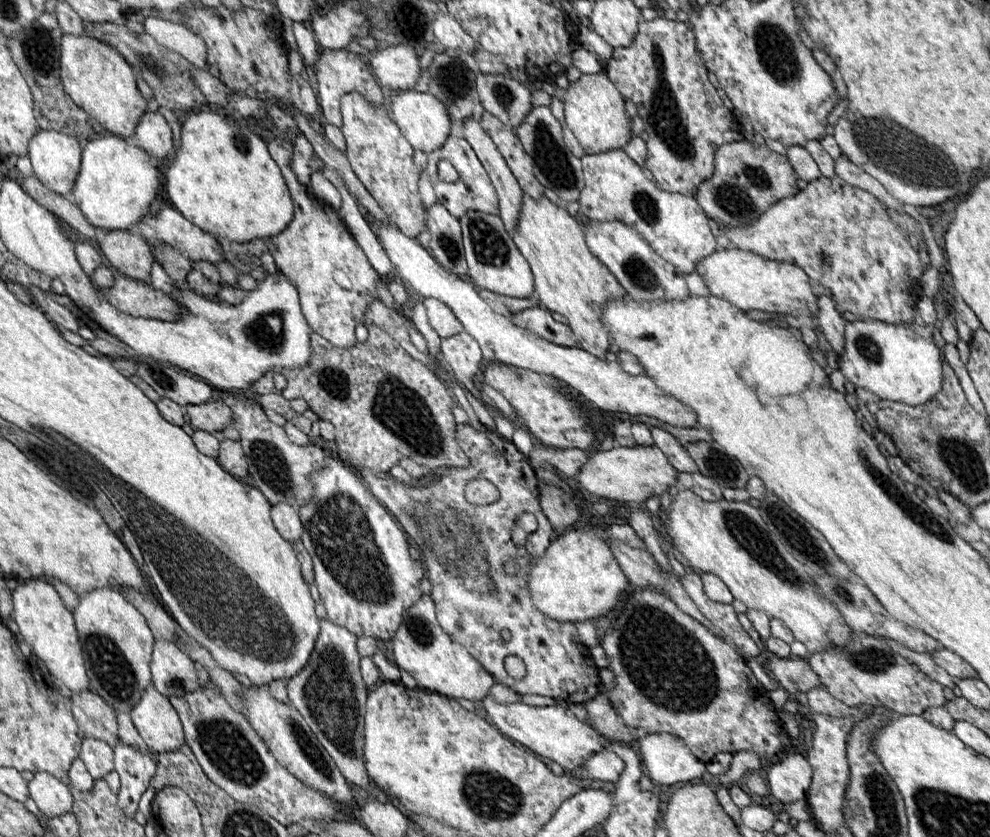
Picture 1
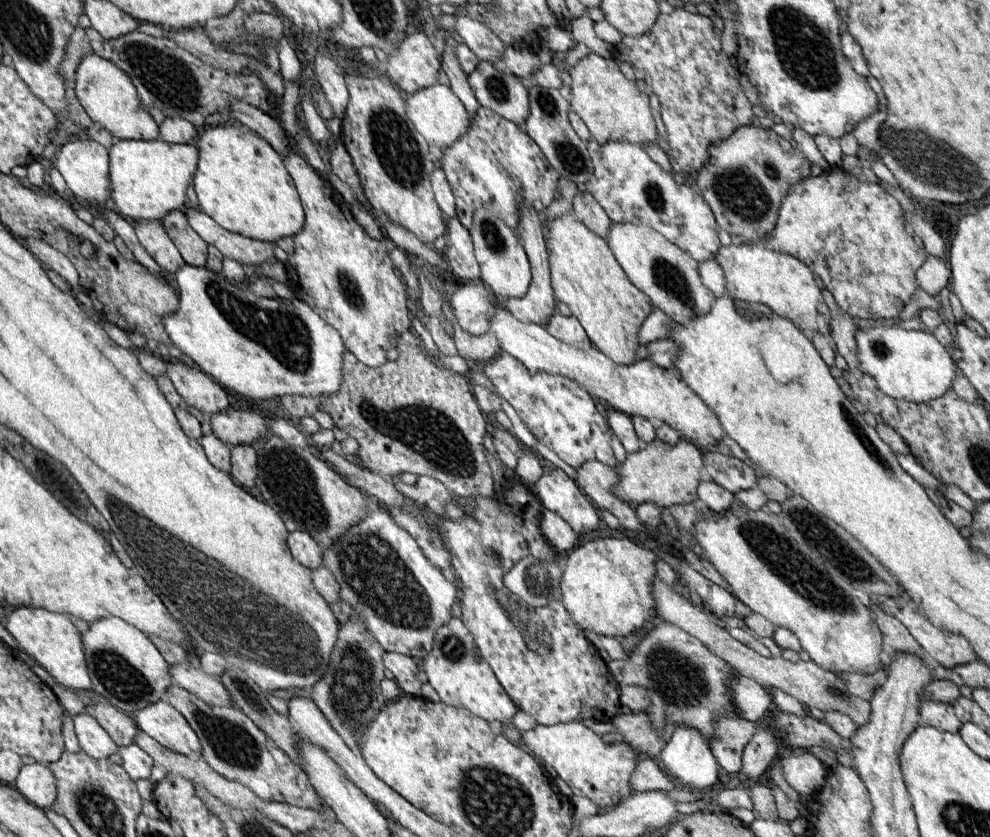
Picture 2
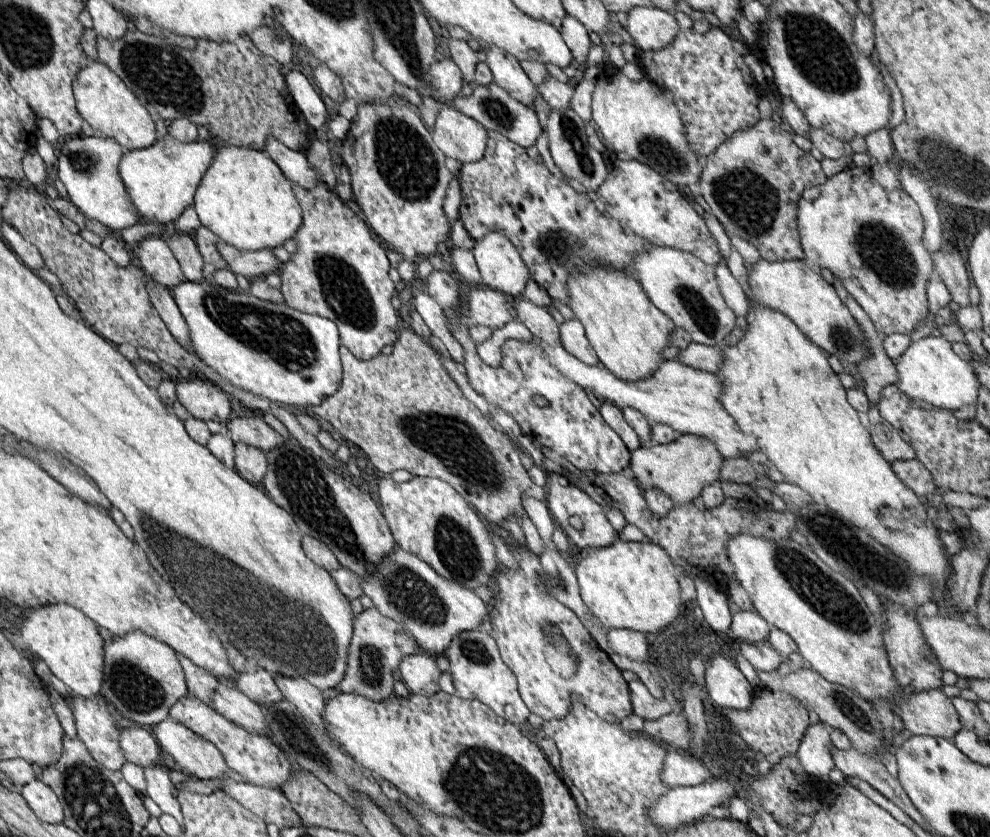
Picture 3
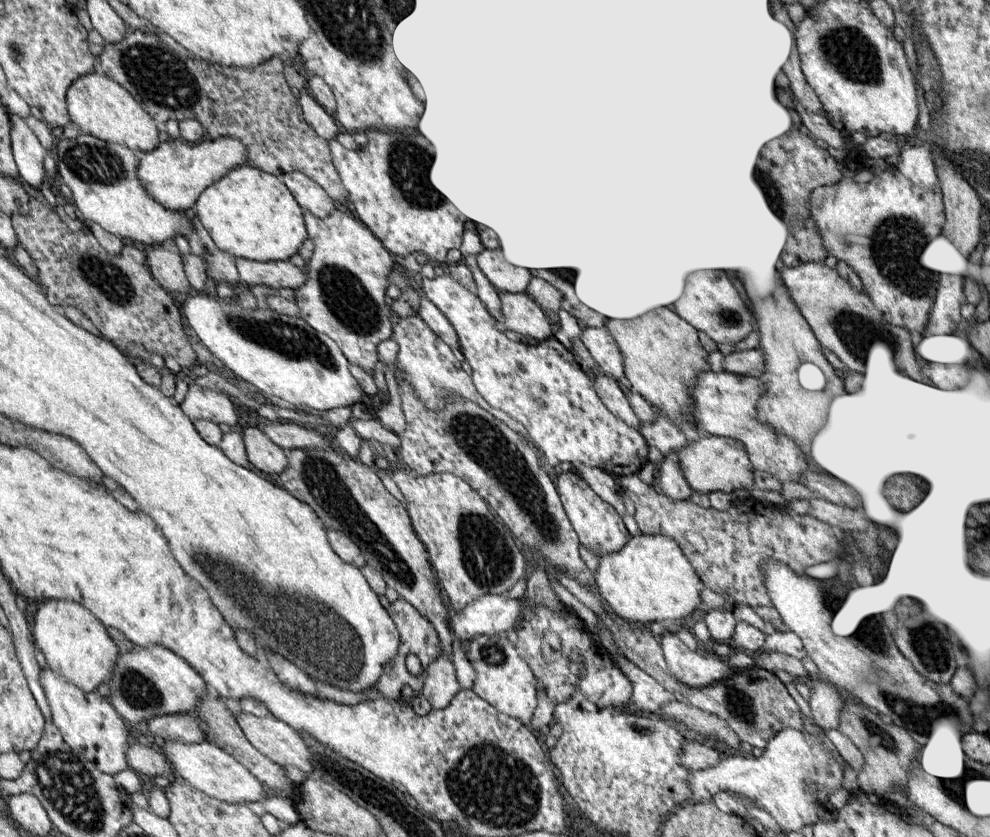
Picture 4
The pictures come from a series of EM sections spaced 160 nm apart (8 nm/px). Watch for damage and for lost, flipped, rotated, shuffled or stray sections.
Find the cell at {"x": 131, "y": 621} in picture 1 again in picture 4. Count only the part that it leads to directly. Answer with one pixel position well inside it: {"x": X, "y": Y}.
{"x": 148, "y": 683}

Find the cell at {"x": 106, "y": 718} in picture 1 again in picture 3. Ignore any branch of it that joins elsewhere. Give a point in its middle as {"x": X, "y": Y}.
{"x": 138, "y": 745}

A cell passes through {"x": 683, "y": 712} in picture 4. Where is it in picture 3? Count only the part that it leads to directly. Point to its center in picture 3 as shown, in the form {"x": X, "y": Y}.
{"x": 672, "y": 729}

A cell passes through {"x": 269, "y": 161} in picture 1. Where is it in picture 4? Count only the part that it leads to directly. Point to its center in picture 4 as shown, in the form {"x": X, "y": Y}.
{"x": 253, "y": 216}

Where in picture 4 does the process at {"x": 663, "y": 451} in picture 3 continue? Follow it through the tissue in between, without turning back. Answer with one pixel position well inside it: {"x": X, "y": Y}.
{"x": 715, "y": 464}

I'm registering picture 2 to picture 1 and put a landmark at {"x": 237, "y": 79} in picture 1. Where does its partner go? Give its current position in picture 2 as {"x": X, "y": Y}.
{"x": 240, "y": 80}

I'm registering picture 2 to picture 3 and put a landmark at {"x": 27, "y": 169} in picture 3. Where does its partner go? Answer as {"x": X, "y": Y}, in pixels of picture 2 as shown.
{"x": 35, "y": 168}

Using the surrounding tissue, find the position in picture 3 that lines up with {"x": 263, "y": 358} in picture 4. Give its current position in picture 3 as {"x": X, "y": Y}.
{"x": 263, "y": 363}

